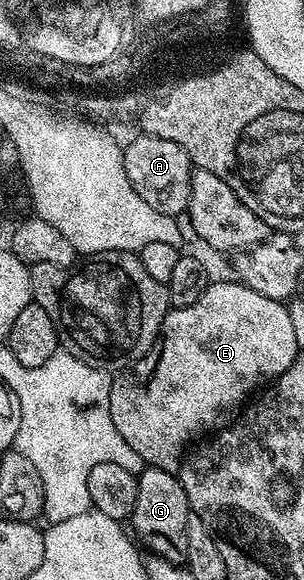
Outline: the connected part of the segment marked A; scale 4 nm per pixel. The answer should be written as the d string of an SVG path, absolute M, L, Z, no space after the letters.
M136 134L131 144L123 147L122 162L125 173L137 189L141 201L153 205L158 213L169 214L174 217L182 216L187 209L189 193L191 192L191 173L193 164L191 158L173 141L165 141L161 137Z

